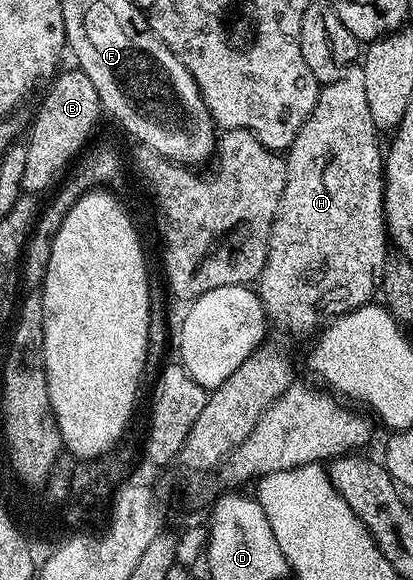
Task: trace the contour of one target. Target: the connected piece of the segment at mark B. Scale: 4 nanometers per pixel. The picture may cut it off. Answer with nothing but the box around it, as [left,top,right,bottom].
[22,67,102,195]

